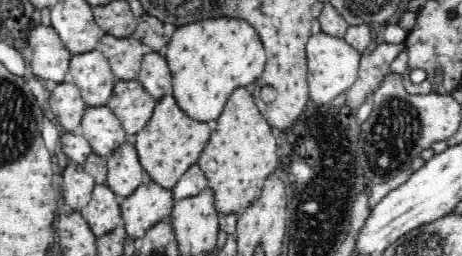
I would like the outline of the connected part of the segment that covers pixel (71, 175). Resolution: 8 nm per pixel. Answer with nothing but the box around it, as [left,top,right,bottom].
[62,162,96,211]

